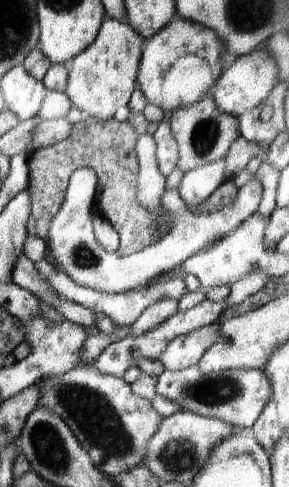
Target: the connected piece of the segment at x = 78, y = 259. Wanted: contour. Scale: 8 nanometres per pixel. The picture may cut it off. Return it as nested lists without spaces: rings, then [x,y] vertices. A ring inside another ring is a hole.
[[[89,167],[78,168],[70,176],[63,204],[50,223],[47,256],[54,258],[54,267],[58,273],[66,273],[80,287],[113,294],[144,287],[151,279],[162,273],[168,274],[169,271],[175,271],[186,259],[221,240],[255,214],[263,194],[260,174],[260,172],[254,174],[246,185],[238,188],[236,199],[230,205],[218,209],[216,213],[189,210],[180,197],[179,189],[166,188],[161,204],[164,212],[170,215],[168,233],[161,236],[158,243],[154,245],[145,247],[132,255],[121,256],[118,252],[106,251],[94,236],[92,219],[98,211],[99,203],[96,196],[97,173]]]

